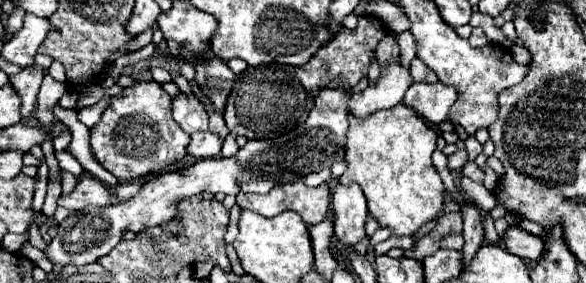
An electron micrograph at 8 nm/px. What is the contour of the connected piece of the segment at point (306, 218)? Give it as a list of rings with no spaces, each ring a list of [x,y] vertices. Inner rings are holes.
[[[303,179],[277,185],[267,195],[239,193],[237,205],[249,211],[257,211],[265,217],[275,217],[283,211],[295,211],[305,225],[315,225],[325,219],[331,207],[331,187],[321,183],[319,187],[307,187]]]

